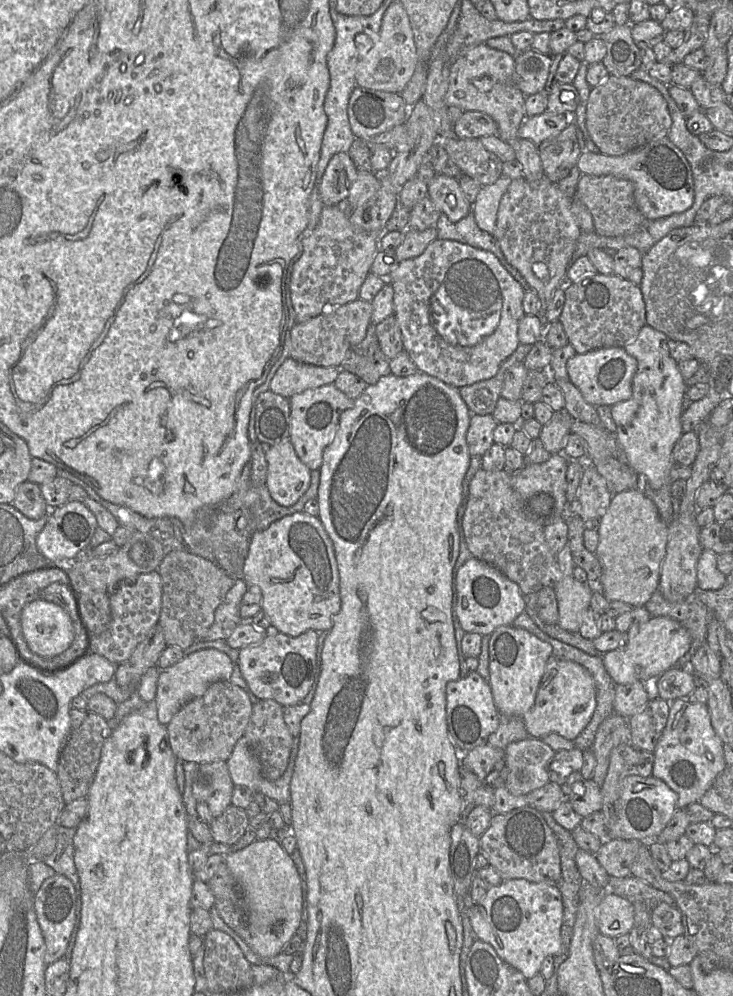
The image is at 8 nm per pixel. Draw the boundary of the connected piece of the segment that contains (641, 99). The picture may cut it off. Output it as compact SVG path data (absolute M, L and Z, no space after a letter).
M609 75L591 90L586 103L586 124L601 154L622 156L651 141L668 137L672 120L667 103L657 89L630 76Z

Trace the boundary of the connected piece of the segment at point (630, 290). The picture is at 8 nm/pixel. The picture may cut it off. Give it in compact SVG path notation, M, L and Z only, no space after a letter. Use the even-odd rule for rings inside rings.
M617 275L585 277L564 286L565 302L559 321L568 343L576 354L593 350L622 347L631 343L646 325L646 310L640 287Z

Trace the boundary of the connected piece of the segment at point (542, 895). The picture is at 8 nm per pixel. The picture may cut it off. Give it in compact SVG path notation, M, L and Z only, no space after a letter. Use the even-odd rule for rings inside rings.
M525 879L504 880L500 885L488 889L485 897L470 909L476 937L490 944L504 962L521 972L526 979L540 973L546 957L561 953L563 915L562 895L557 885L534 883Z

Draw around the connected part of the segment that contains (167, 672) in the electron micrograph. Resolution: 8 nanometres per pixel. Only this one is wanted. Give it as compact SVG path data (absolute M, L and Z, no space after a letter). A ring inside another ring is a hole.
M203 649L185 656L171 667L160 671L155 703L159 722L167 726L173 716L189 701L201 697L208 686L216 681L230 680L233 672L231 659L216 649Z

